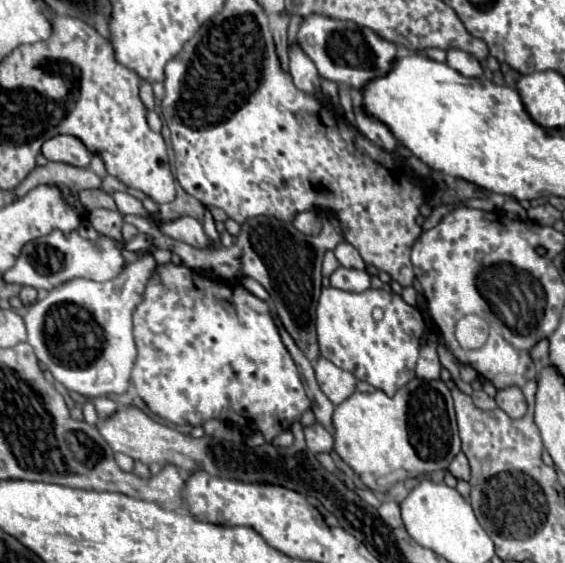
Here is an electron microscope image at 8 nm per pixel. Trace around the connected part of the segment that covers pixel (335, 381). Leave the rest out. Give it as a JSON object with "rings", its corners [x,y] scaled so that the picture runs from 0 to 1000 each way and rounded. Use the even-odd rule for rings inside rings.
{"rings":[[[563,636],[559,647],[556,647],[556,657],[559,657],[559,675],[563,675],[570,696],[591,718],[609,714],[609,707],[616,707],[616,700],[630,696],[630,671],[627,671],[627,664],[591,650],[584,639]]]}

